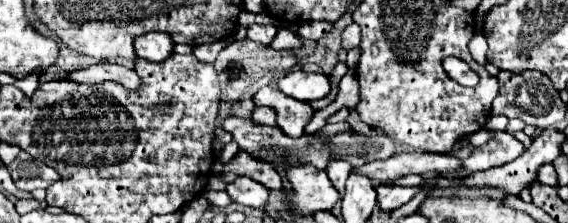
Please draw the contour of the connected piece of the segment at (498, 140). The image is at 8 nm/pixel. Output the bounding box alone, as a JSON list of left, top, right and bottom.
[439,130,523,178]

